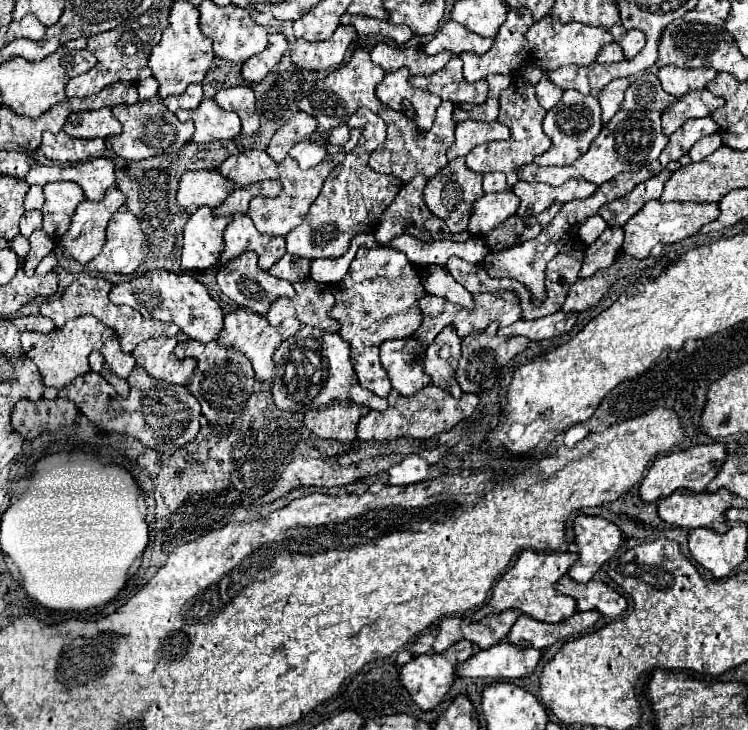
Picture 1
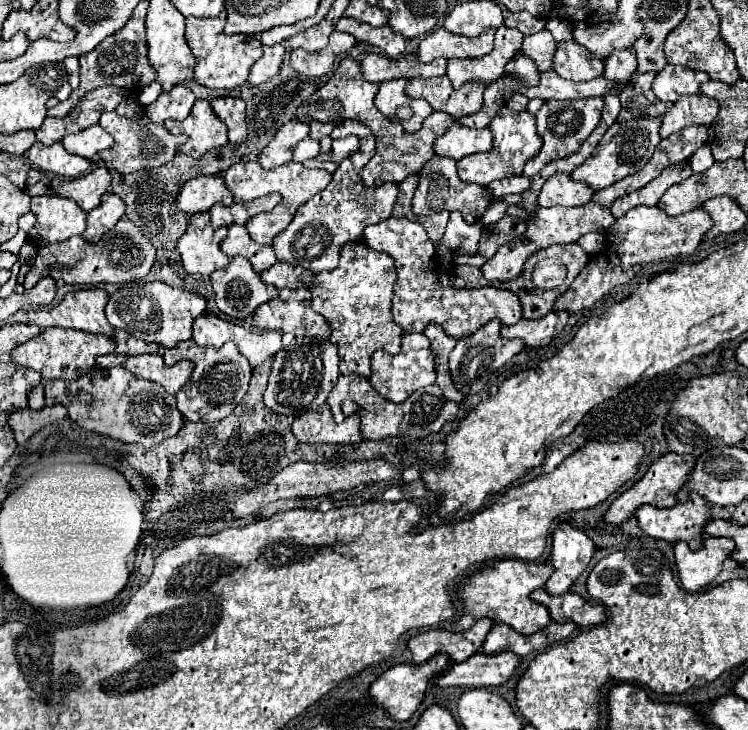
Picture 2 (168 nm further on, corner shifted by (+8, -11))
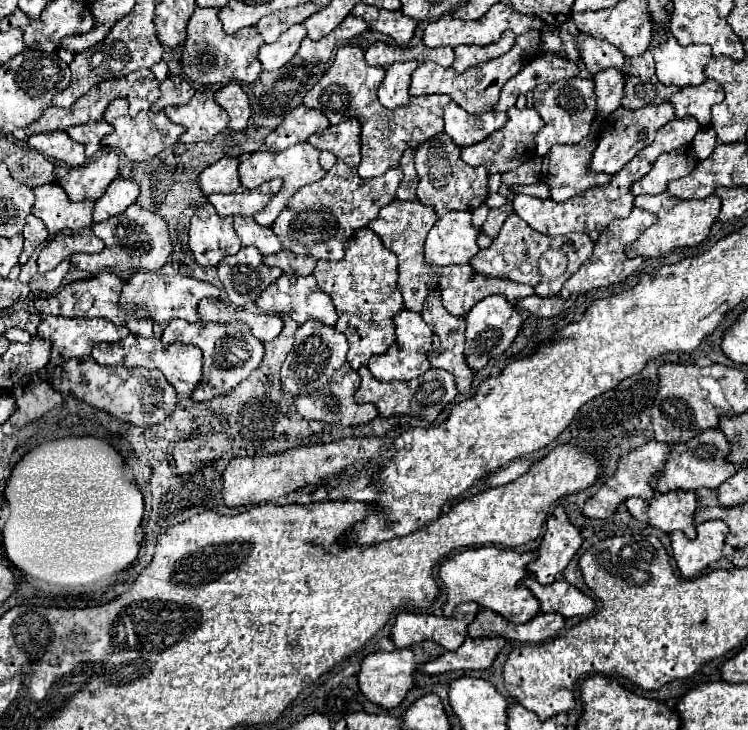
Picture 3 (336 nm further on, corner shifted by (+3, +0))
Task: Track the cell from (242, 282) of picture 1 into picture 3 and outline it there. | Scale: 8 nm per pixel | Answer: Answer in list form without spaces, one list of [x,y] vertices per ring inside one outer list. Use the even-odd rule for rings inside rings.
[[[242,248],[234,256],[226,256],[218,264],[218,278],[232,304],[244,306],[254,302],[276,278],[282,276],[280,268],[270,268],[262,262],[258,248]]]

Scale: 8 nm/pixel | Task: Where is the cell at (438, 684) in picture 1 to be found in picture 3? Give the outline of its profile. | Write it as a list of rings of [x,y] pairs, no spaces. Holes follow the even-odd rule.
[[[426,640],[424,644],[420,642],[418,646],[414,648],[402,648],[402,650],[392,650],[392,652],[374,652],[374,654],[368,654],[362,664],[360,664],[360,672],[358,672],[358,686],[360,686],[360,692],[374,704],[380,704],[384,708],[394,708],[398,706],[406,692],[410,690],[414,678],[412,674],[416,672],[416,666],[420,662],[428,662],[432,658],[438,658],[440,654],[444,652],[442,646]]]

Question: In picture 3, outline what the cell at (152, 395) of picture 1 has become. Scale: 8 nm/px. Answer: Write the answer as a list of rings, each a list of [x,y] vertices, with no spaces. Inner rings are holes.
[[[84,356],[78,360],[68,360],[56,368],[52,376],[52,386],[60,390],[60,386],[68,388],[80,400],[120,418],[134,426],[154,426],[162,422],[176,408],[176,392],[170,388],[162,372],[144,370],[144,368],[98,368],[92,356]]]

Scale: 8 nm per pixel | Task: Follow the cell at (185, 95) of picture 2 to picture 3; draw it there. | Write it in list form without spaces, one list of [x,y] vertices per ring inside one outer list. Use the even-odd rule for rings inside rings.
[[[170,76],[160,84],[160,98],[152,104],[152,112],[162,110],[168,104],[188,104],[194,96],[194,88],[182,76]]]

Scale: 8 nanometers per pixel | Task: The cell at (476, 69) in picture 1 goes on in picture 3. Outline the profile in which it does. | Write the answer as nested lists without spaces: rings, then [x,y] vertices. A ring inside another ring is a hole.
[[[504,32],[498,42],[488,44],[488,46],[458,46],[458,48],[454,48],[456,60],[454,60],[452,68],[462,74],[472,66],[478,66],[482,62],[494,60],[494,58],[506,54],[512,48],[514,38],[516,38],[514,32]]]

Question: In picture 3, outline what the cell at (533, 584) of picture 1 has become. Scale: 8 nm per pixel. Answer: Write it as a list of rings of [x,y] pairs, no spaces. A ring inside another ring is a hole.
[[[496,546],[472,548],[446,558],[438,568],[438,576],[446,592],[446,604],[442,608],[444,614],[452,616],[454,606],[460,602],[476,602],[478,606],[488,608],[514,624],[524,624],[526,620],[534,618],[538,614],[538,602],[534,600],[534,594],[528,588],[522,588],[518,584],[524,576],[528,576],[526,566],[534,558],[536,558],[534,552],[518,554],[518,552],[496,548]]]

